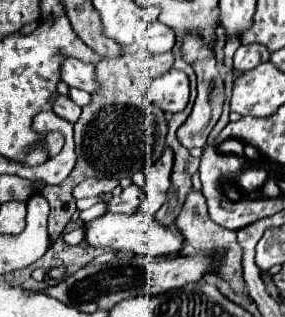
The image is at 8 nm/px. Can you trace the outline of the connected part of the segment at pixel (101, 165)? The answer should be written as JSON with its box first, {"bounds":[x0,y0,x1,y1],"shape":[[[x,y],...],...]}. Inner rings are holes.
{"bounds":[42,51,174,243],"shape":[[[136,51],[116,59],[102,59],[96,67],[96,79],[102,85],[98,93],[92,95],[92,103],[82,107],[82,117],[78,125],[74,125],[74,141],[76,141],[76,165],[72,173],[60,185],[46,185],[42,189],[44,199],[50,205],[48,215],[48,237],[54,243],[70,217],[76,213],[76,199],[72,197],[72,189],[88,179],[124,179],[132,177],[136,171],[144,171],[150,163],[154,163],[164,151],[166,139],[166,119],[164,113],[146,97],[146,89],[156,75],[166,73],[174,63],[172,53],[146,53]]]}

